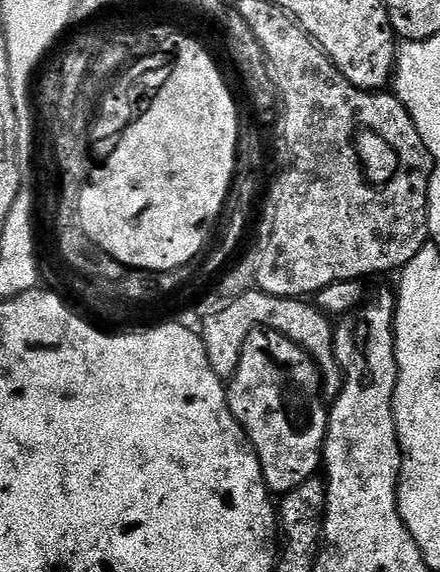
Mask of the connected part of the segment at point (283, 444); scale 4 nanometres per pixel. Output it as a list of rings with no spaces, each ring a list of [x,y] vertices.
[[[253,329],[243,343],[237,374],[231,379],[227,392],[229,409],[257,453],[270,494],[290,493],[318,476],[323,465],[325,436],[329,430],[329,409],[323,396],[321,370],[306,349],[273,329]]]

